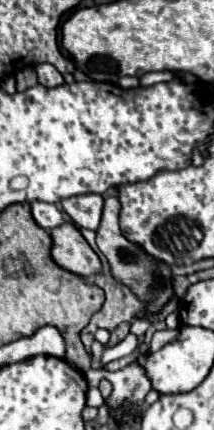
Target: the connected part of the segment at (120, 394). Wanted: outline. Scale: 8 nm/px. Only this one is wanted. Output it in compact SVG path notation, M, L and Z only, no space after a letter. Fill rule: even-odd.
M138 360L132 362L132 364L126 364L124 368L120 368L116 372L108 372L106 368L88 370L86 376L104 376L112 384L112 396L108 398L110 412L114 412L116 408L120 408L124 400L134 402L136 408L138 408L138 412L140 412L144 396L152 390L150 378L148 378L144 366Z

